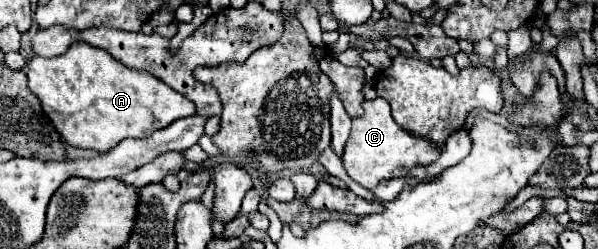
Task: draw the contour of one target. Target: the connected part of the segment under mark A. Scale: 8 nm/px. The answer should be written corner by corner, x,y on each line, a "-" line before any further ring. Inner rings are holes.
85,41
73,43
57,57
33,55
27,63
27,77
29,89
41,101
43,113
51,119
61,139
79,149
105,153
121,139
145,139
173,121
195,113
195,103
161,79
125,67
107,51

